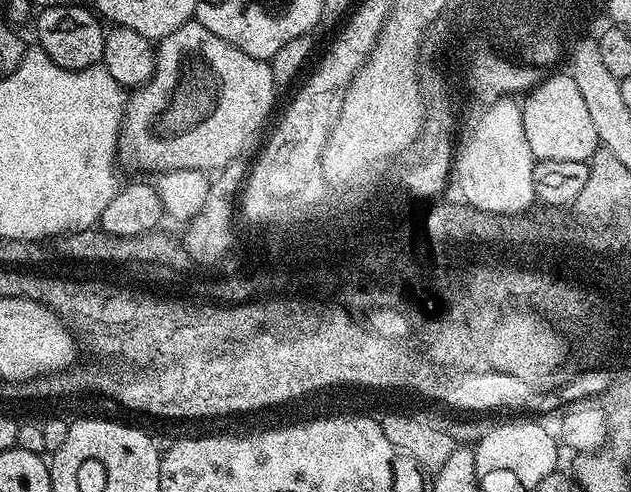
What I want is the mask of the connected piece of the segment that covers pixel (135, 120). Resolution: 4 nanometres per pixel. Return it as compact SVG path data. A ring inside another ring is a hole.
M195 20L182 24L175 32L170 32L170 36L159 39L154 46L156 52L156 63L154 72L149 76L147 82L135 87L127 95L124 104L124 118L120 122L120 140L118 143L118 158L121 163L133 166L136 170L156 170L163 172L165 170L202 170L205 172L216 172L228 162L234 160L239 153L249 149L248 141L259 132L264 126L264 121L268 118L268 113L272 110L272 105L276 102L276 93L278 87L276 81L272 79L272 67L265 59L246 56L234 44L222 40L222 36L214 36L210 28L206 28L201 22Z

